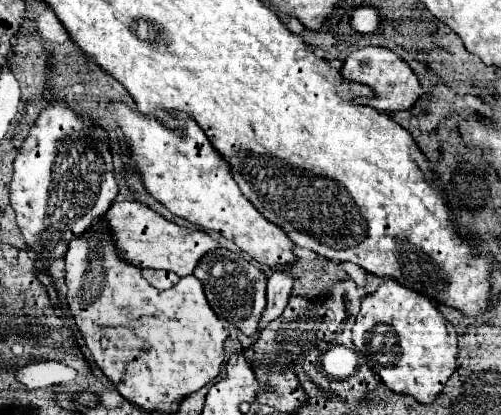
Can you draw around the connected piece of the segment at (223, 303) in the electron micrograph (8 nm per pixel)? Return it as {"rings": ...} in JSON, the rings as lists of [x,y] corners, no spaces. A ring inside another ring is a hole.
{"rings":[[[213,249],[211,253],[205,253],[199,259],[199,265],[195,267],[193,275],[199,281],[203,281],[205,297],[207,297],[211,309],[217,313],[223,327],[229,331],[227,345],[225,345],[227,357],[231,353],[241,353],[243,347],[237,339],[239,333],[253,335],[257,331],[259,317],[265,307],[265,285],[267,285],[265,273],[261,269],[257,269],[255,265],[251,265],[249,261],[245,261],[237,253],[231,253],[227,249]]]}

